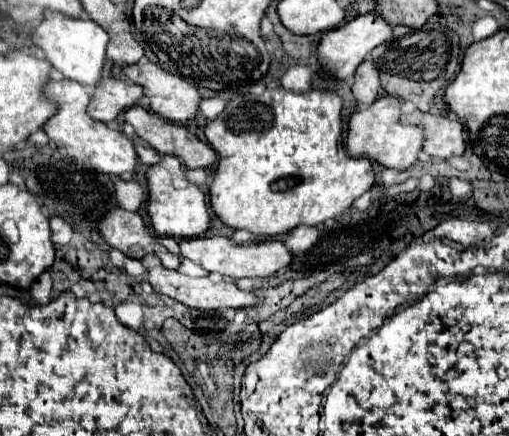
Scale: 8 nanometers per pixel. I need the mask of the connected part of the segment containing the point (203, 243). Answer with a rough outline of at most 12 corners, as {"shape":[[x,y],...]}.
{"shape":[[278,239],[180,241],[180,255],[224,277],[268,277],[292,261]]}

